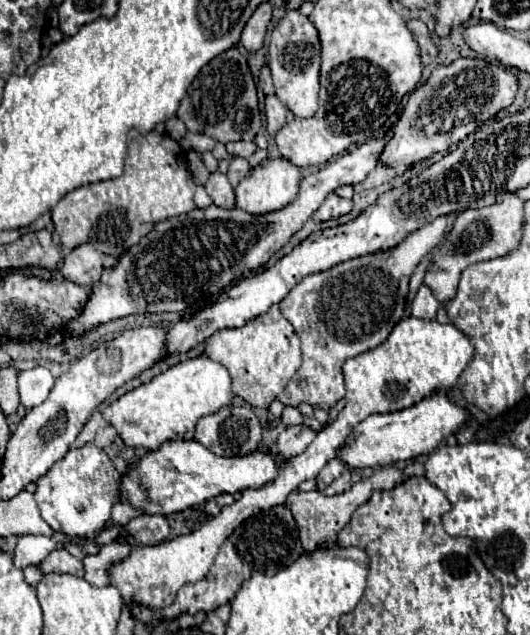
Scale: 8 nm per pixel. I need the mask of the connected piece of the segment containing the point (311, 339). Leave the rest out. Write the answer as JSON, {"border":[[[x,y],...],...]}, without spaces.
{"border":[[[438,217],[410,233],[404,243],[390,251],[348,259],[328,271],[304,277],[280,301],[282,315],[294,325],[302,341],[302,365],[278,395],[278,401],[284,407],[308,403],[328,411],[344,397],[344,361],[378,347],[400,323],[406,313],[408,281],[426,253],[442,241],[444,229],[446,217]]]}

